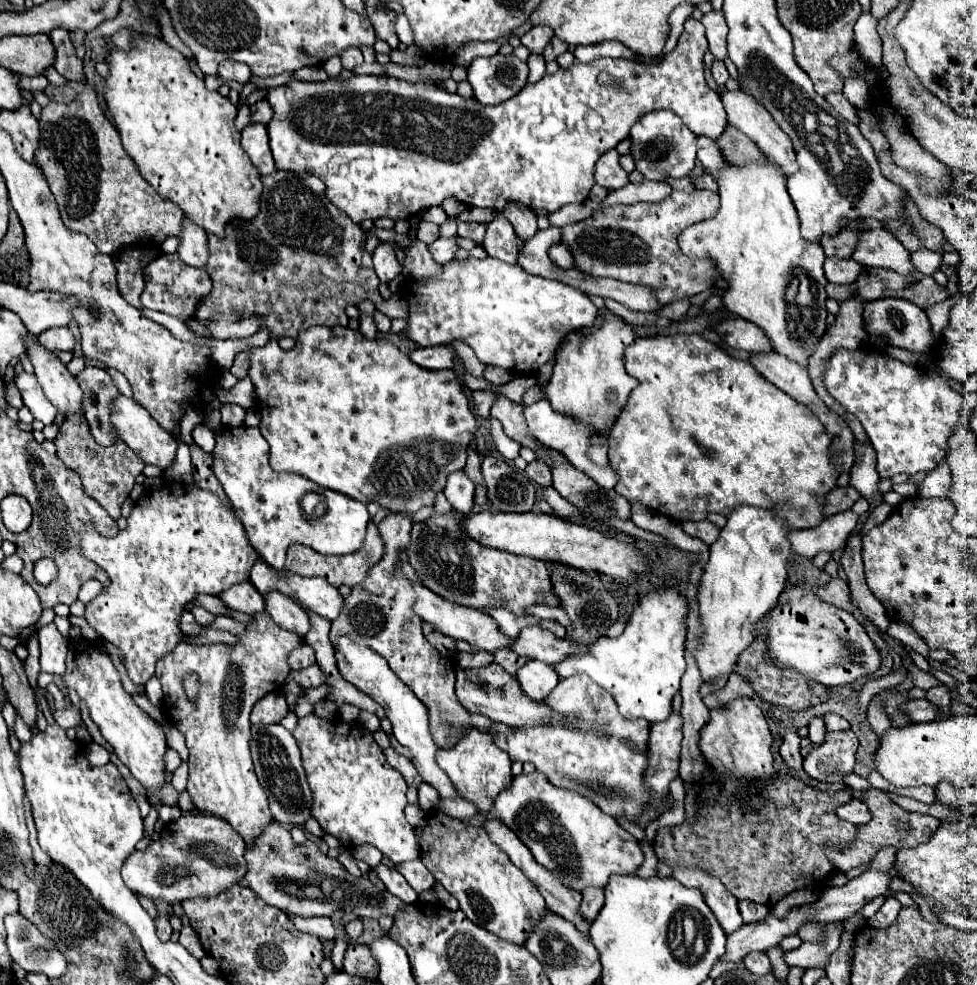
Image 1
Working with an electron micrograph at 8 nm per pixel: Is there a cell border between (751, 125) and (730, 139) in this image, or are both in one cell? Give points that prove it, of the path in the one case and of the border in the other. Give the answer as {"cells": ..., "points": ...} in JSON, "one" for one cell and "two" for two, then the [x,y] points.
{"cells":"two","points":[[728,123],[744,132],[753,142],[756,142],[759,148],[768,156],[769,160]]}

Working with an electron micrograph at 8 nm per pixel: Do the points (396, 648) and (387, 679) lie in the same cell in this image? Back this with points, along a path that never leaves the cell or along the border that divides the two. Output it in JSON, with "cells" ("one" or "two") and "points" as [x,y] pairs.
{"cells":"two","points":[[357,643],[364,644],[375,650],[377,654],[380,654],[389,664],[389,668],[413,691],[416,699],[421,701]]}

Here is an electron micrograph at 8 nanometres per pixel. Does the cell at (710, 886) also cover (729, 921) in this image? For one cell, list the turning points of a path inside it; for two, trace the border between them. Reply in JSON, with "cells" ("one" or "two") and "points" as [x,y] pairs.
{"cells":"one","points":[[718,903]]}

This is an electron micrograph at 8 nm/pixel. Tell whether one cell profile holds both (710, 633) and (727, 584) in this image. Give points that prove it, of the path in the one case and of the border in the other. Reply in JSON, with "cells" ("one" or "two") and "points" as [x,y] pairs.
{"cells":"one","points":[[722,609]]}

